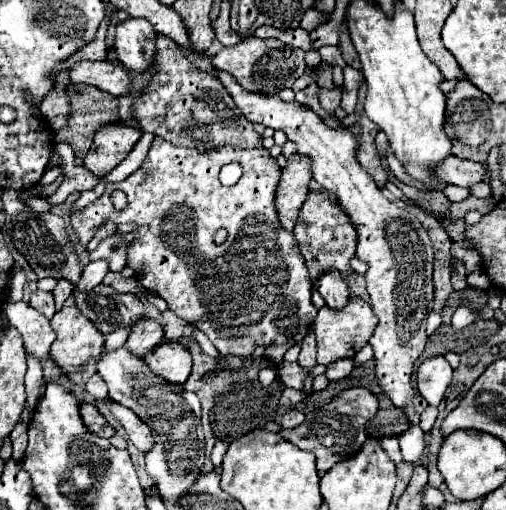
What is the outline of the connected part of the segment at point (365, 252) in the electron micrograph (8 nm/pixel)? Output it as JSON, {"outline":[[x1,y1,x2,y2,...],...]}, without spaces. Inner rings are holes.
{"outline":[[214,68,214,76,224,84,224,88,228,90,228,94,234,98,236,106,242,110,242,114,246,116,246,120,250,120,252,124,258,122,262,126,270,126,274,130,284,130,288,140,292,140,298,146,298,154,310,156,312,160,312,176,314,180,334,198,334,202,346,212,346,216,352,220,356,232,358,232,358,246,356,246,356,258,364,260,368,264,368,270,364,274,366,278,366,288,372,300,372,310,378,318,378,326,376,332,372,332,372,348,374,348,374,358,376,358,376,378,382,386,382,390,390,396,390,400,394,402,394,406,404,408,406,416,410,420,410,424,418,424,420,422,420,414,422,410,428,406,428,402,424,402,420,396,416,398,410,386,410,374,412,374,412,366,416,362,416,358,422,354,424,346,426,346,426,318,432,312,432,300,434,300,434,290,432,290,432,260,434,260,434,250,430,244,430,238,426,234,426,230,420,226,418,218,400,208,398,204,390,202,382,190,374,184,374,180,370,178,370,174,360,166,358,158,356,158,356,136,352,130,342,128,342,130,334,130,330,128,312,108,300,104,300,102,284,102,278,94,276,96,256,96,256,92,244,92,244,88,240,88,240,84,236,84,236,80,232,80,232,76,228,76,228,72,218,72]]}

